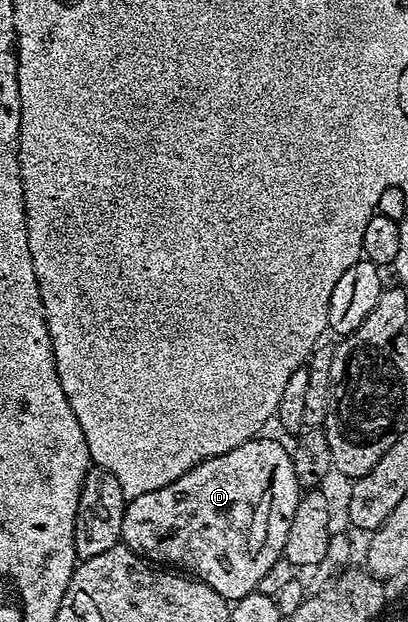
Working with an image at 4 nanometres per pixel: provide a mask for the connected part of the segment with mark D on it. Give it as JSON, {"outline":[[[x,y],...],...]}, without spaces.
{"outline":[[[264,437],[251,438],[230,452],[207,458],[168,486],[131,499],[122,516],[123,545],[153,564],[167,564],[199,578],[229,600],[253,593],[270,564],[277,562],[284,553],[286,532],[290,532],[290,520],[294,520],[302,493],[294,476],[289,447]]]}

